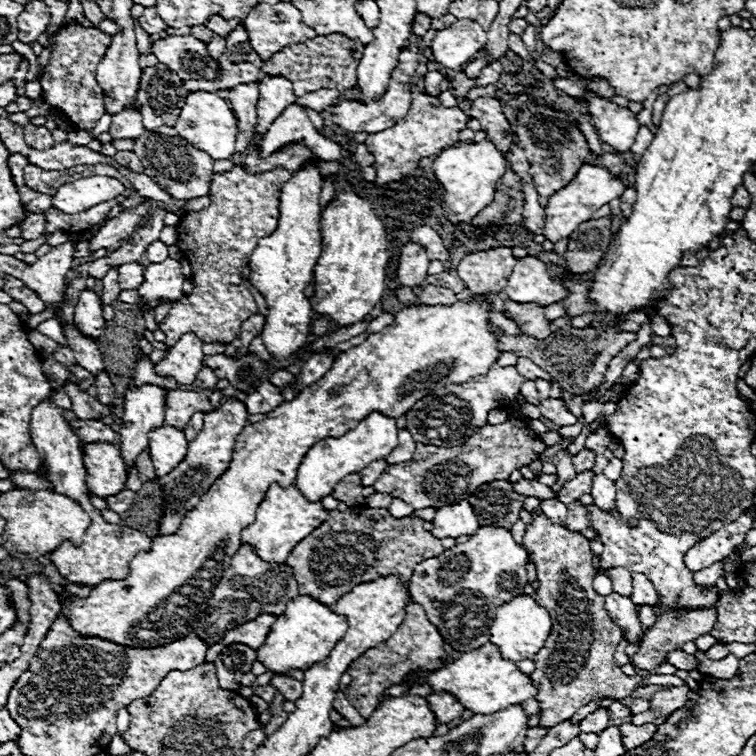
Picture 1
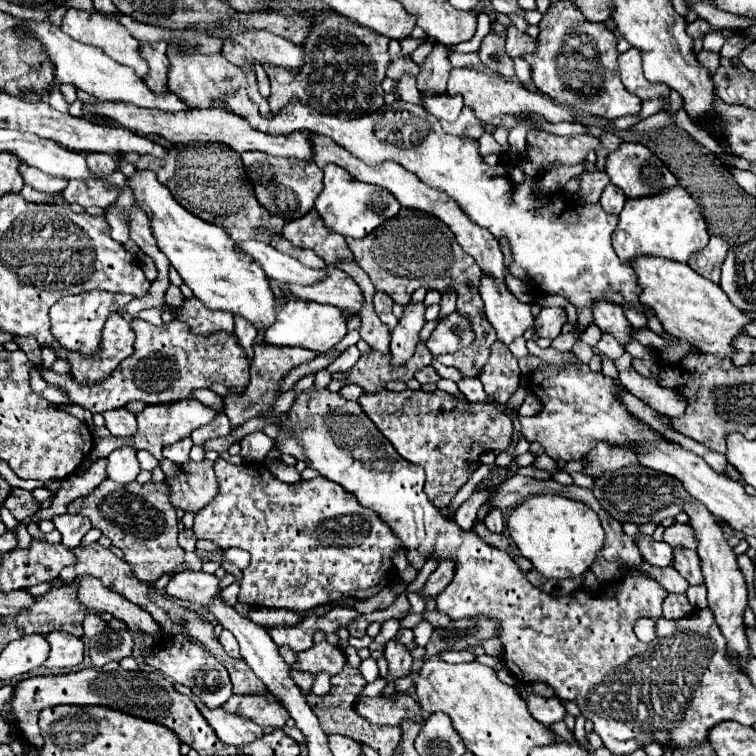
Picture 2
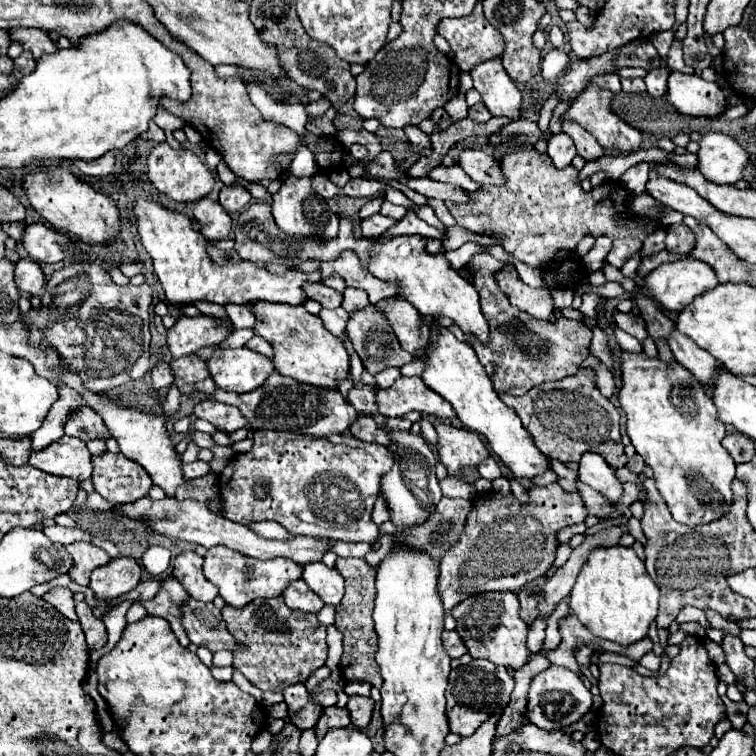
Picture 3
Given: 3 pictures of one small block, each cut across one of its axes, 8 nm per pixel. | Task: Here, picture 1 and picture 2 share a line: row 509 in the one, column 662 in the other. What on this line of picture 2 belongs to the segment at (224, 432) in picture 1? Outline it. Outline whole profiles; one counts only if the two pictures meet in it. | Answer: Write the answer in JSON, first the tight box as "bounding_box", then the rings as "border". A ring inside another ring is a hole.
{"bounding_box":[606,142,678,198],"border":[[[626,142],[616,152],[612,152],[606,160],[606,174],[610,176],[610,182],[618,186],[628,198],[644,198],[644,196],[656,196],[672,186],[678,184],[674,174],[642,144]]]}

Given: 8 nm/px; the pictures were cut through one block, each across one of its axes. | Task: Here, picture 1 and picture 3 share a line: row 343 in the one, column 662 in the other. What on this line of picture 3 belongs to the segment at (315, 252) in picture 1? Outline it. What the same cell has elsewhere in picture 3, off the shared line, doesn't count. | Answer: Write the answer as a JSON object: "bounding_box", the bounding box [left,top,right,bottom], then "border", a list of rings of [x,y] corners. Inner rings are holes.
{"bounding_box":[636,258,718,312],"border":[[[686,258],[686,260],[678,260],[678,262],[666,262],[660,264],[658,268],[654,268],[652,272],[648,272],[646,276],[636,276],[636,284],[646,290],[662,308],[666,310],[674,310],[680,312],[682,308],[686,308],[696,296],[704,294],[706,290],[714,288],[718,284],[716,274],[712,272],[712,268],[700,260],[694,258]]]}

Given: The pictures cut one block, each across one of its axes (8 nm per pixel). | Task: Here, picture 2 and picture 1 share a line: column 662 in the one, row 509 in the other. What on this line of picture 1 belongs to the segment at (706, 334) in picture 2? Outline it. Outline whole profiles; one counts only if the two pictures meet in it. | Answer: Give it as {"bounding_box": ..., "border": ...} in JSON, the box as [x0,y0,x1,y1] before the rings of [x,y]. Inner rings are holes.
{"bounding_box":[242,484,328,564],"border":[[[270,484],[264,500],[260,502],[260,508],[256,512],[256,520],[250,528],[242,532],[242,544],[256,546],[258,556],[262,556],[266,562],[284,564],[292,548],[304,540],[312,530],[316,530],[328,516],[328,510],[322,506],[322,502],[310,502],[298,488],[292,484],[290,488],[282,488],[278,484]]]}

